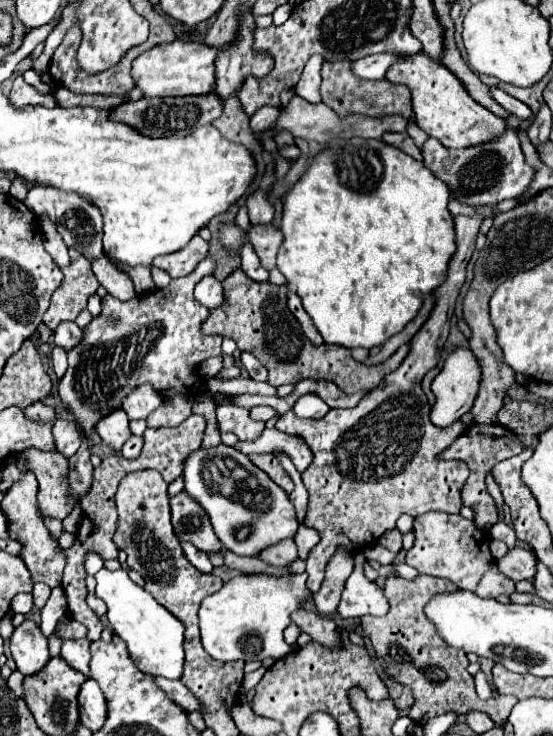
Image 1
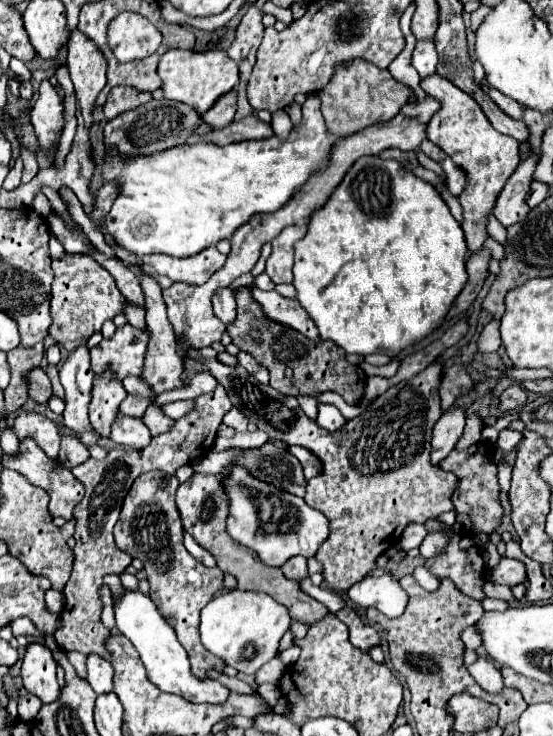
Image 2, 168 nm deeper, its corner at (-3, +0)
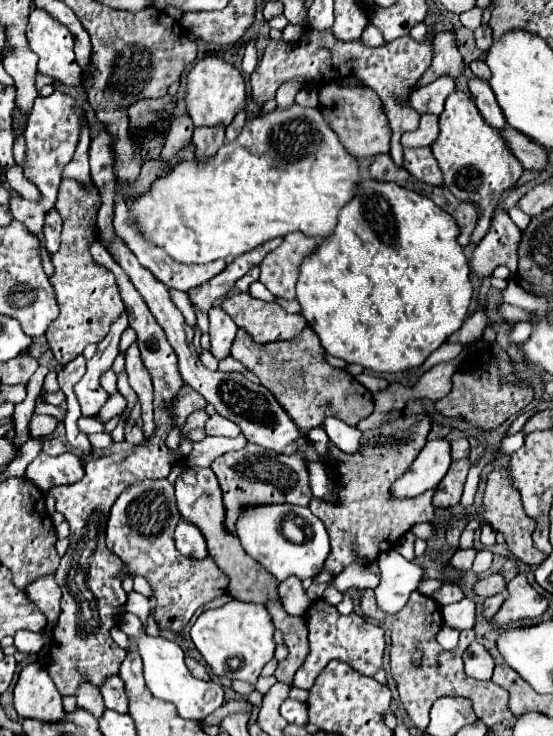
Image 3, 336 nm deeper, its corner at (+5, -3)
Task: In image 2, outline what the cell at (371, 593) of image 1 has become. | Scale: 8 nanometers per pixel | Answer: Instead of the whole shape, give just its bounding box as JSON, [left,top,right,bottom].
[347,576,407,618]

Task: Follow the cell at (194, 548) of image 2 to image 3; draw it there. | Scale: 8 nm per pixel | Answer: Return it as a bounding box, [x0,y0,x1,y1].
[175,521,207,559]

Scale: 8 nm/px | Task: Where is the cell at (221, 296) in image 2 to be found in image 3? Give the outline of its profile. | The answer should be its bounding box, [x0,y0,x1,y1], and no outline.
[209,307,237,359]

